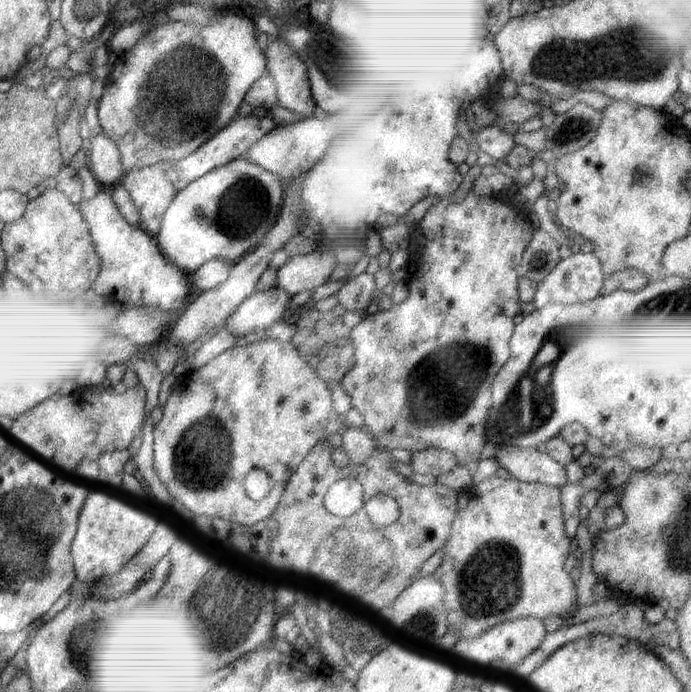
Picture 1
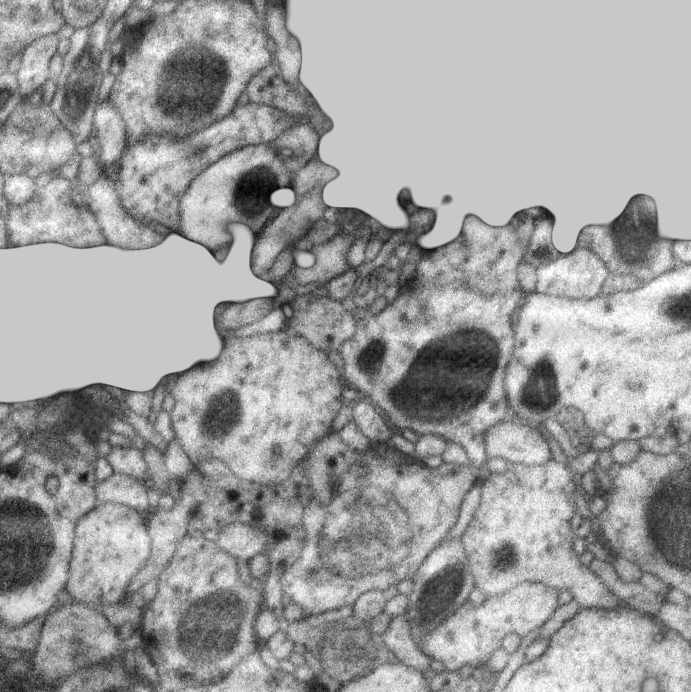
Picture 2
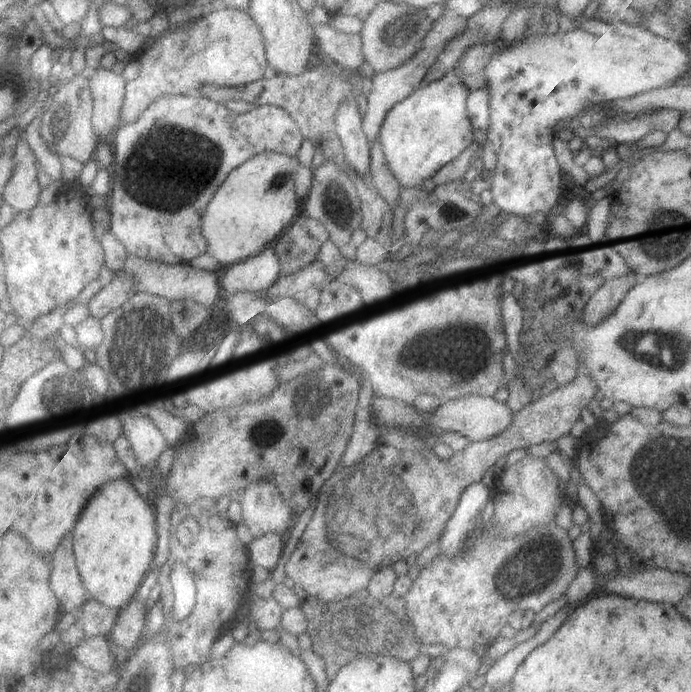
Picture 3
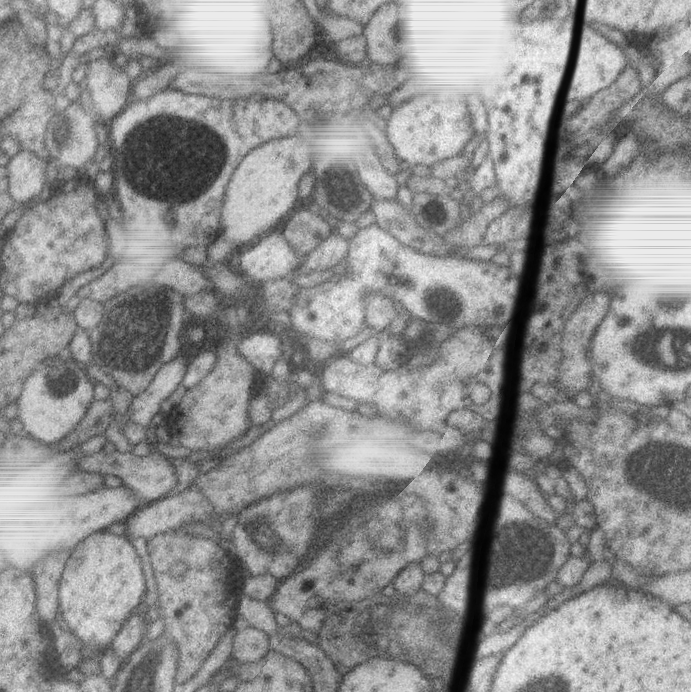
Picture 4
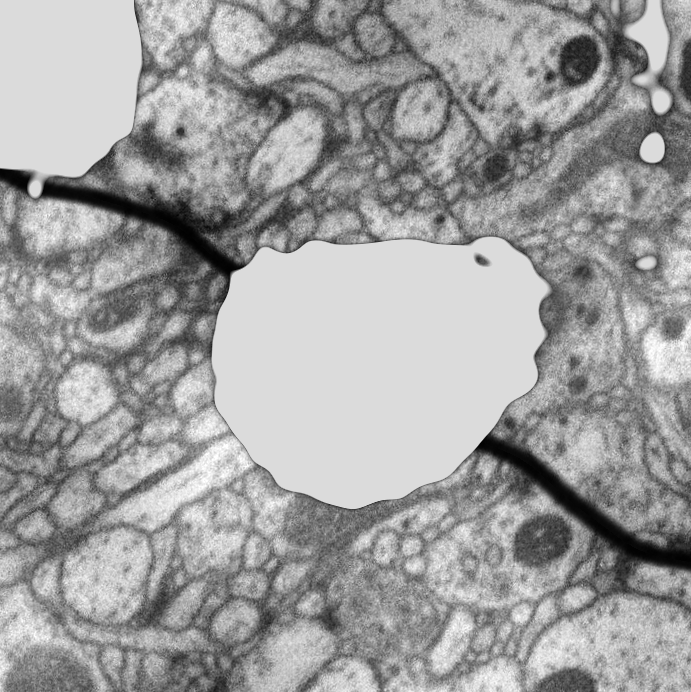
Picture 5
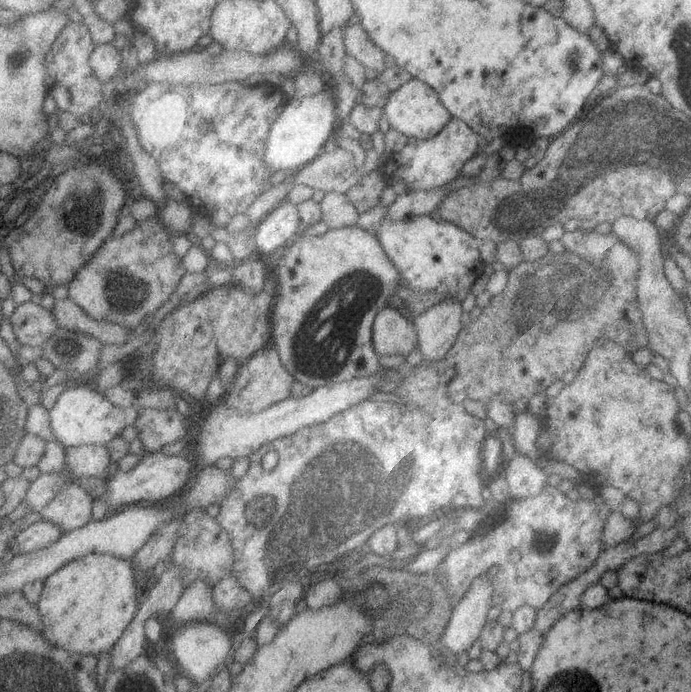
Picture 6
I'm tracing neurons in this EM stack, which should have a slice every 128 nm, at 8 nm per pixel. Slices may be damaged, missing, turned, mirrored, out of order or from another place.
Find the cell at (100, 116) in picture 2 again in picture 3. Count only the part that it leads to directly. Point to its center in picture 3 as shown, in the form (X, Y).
(110, 88)

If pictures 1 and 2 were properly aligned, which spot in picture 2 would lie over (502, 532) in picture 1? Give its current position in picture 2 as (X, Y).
(511, 515)

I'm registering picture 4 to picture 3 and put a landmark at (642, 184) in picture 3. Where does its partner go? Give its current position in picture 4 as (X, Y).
(624, 160)

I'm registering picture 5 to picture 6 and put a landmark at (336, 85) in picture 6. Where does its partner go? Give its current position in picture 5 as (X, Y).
(341, 84)

